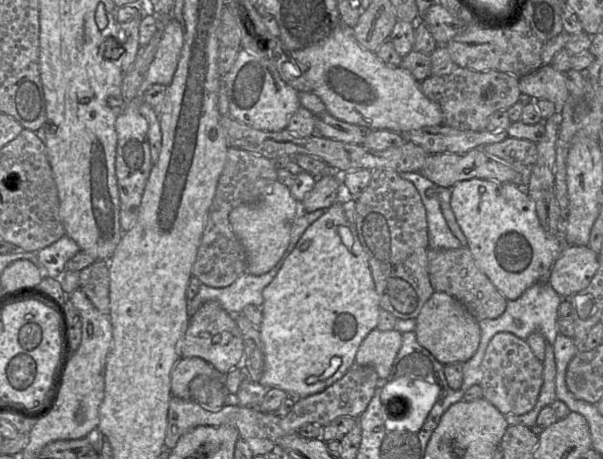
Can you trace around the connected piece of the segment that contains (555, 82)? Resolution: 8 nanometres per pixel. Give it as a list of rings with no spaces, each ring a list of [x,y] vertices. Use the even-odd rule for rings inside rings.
[[[550,64],[542,65],[539,69],[521,77],[519,88],[533,100],[546,99],[553,102],[557,113],[562,111],[570,95],[564,73],[555,70]]]

